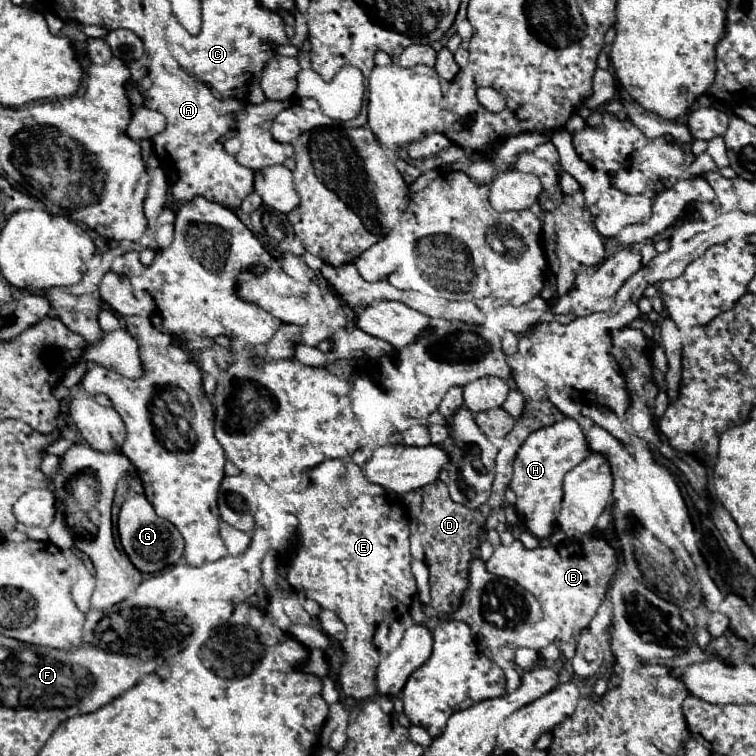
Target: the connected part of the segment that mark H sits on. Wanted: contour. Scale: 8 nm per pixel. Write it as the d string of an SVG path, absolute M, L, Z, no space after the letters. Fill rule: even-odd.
M574 418L558 420L548 428L540 428L528 436L528 440L520 446L520 452L514 460L514 478L510 488L514 490L518 502L516 510L524 516L526 528L536 536L544 538L550 532L550 526L558 514L562 500L562 476L580 464L588 456L586 436L580 432Z

